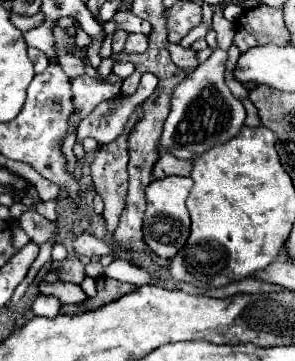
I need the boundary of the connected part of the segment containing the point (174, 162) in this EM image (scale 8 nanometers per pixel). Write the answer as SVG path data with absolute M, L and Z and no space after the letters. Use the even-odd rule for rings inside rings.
M163 152L163 154L159 154L159 158L153 166L153 180L167 178L167 176L189 176L191 166L193 166L193 158L183 162L183 160L177 160L173 154Z

